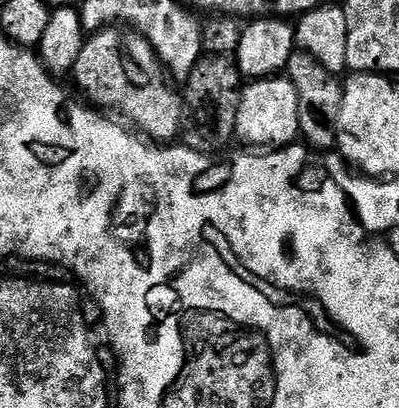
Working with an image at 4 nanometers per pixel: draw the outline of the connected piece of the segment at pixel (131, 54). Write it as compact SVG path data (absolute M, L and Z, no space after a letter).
M121 25L108 26L105 30L91 33L80 48L80 56L76 56L73 78L78 85L77 93L91 107L102 112L119 110L127 123L135 122L139 126L137 129L155 144L174 144L179 141L183 133L183 95L174 91L175 83L143 34Z

